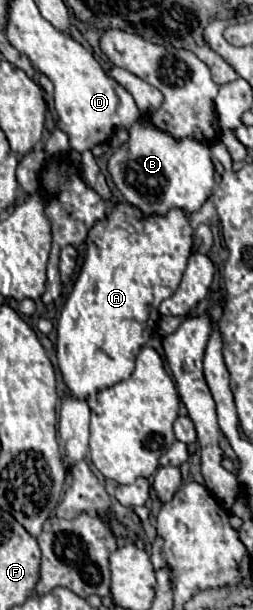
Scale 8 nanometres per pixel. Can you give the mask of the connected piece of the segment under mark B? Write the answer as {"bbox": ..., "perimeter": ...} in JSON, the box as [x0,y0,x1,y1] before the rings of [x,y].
{"bbox":[109,120,215,216],"perimeter":[[[141,120],[129,130],[129,142],[109,158],[109,172],[125,200],[137,206],[145,216],[165,216],[171,208],[181,208],[191,216],[205,204],[215,184],[215,168],[207,144],[189,138],[175,142],[167,132]]]}

